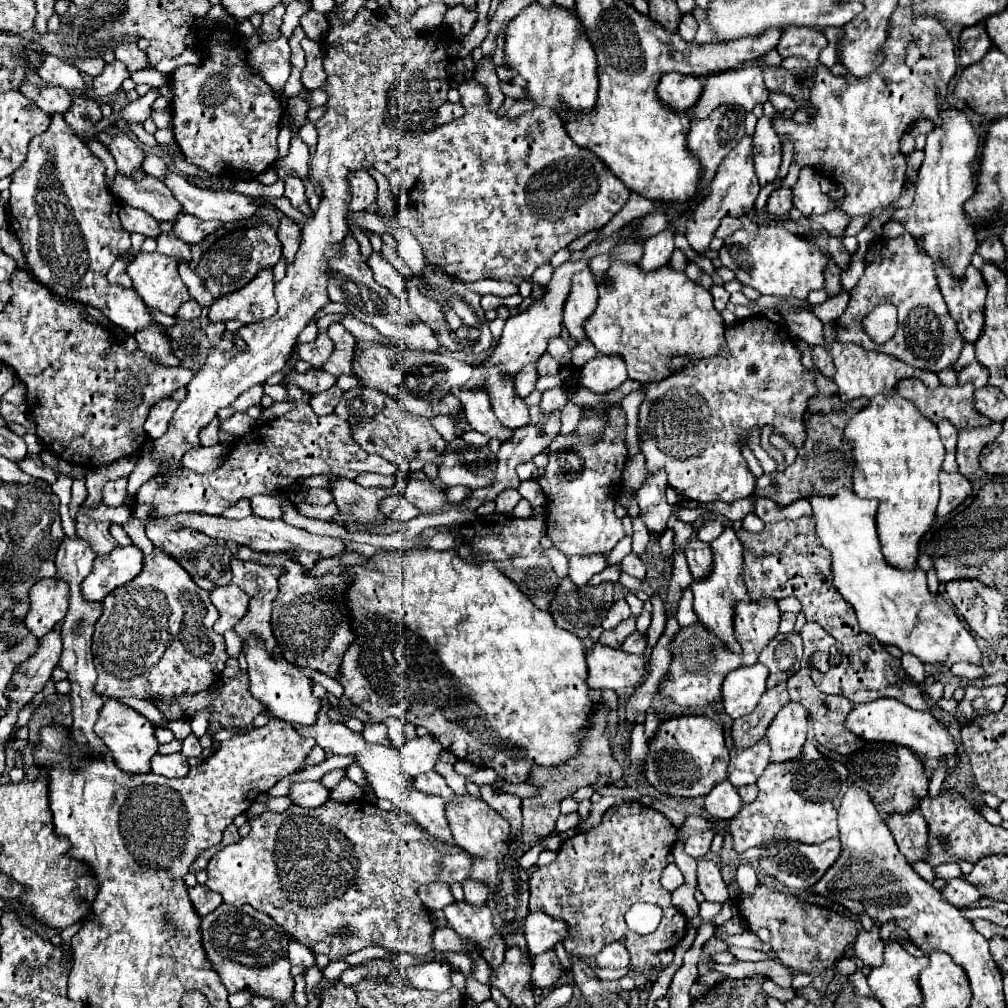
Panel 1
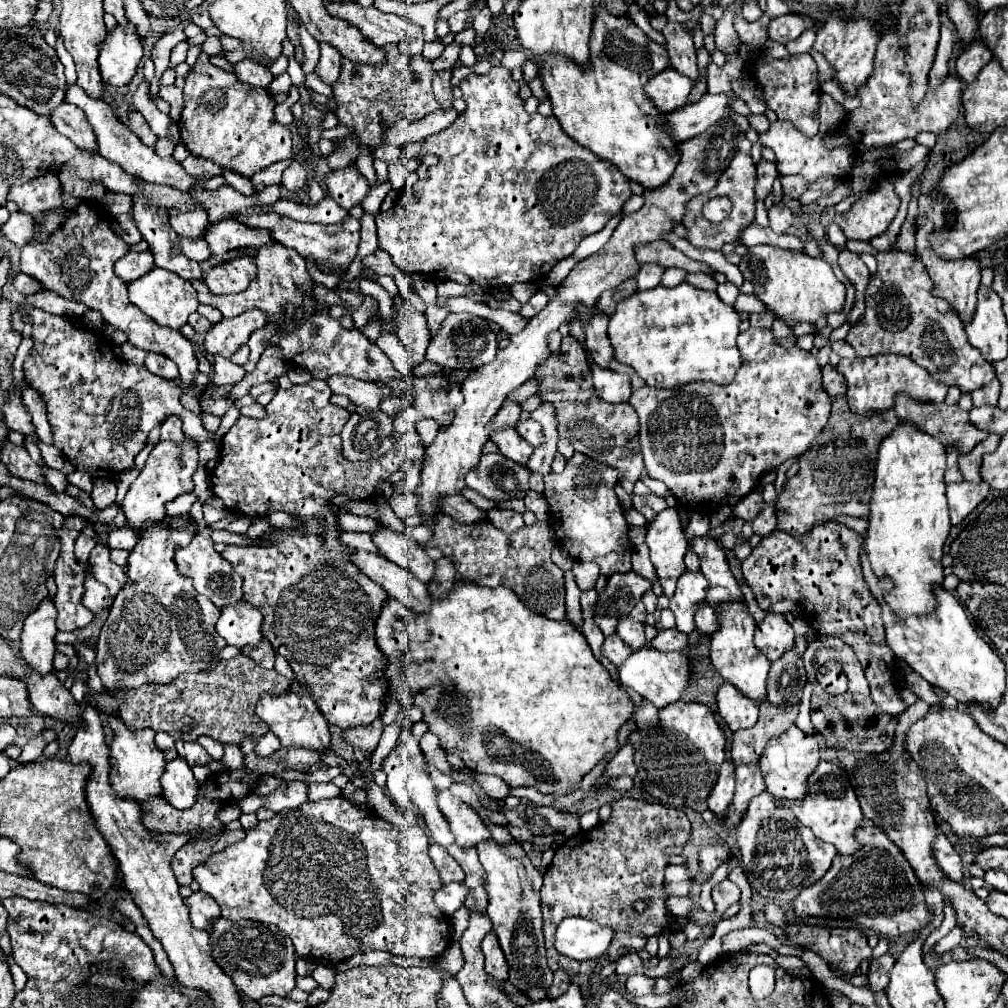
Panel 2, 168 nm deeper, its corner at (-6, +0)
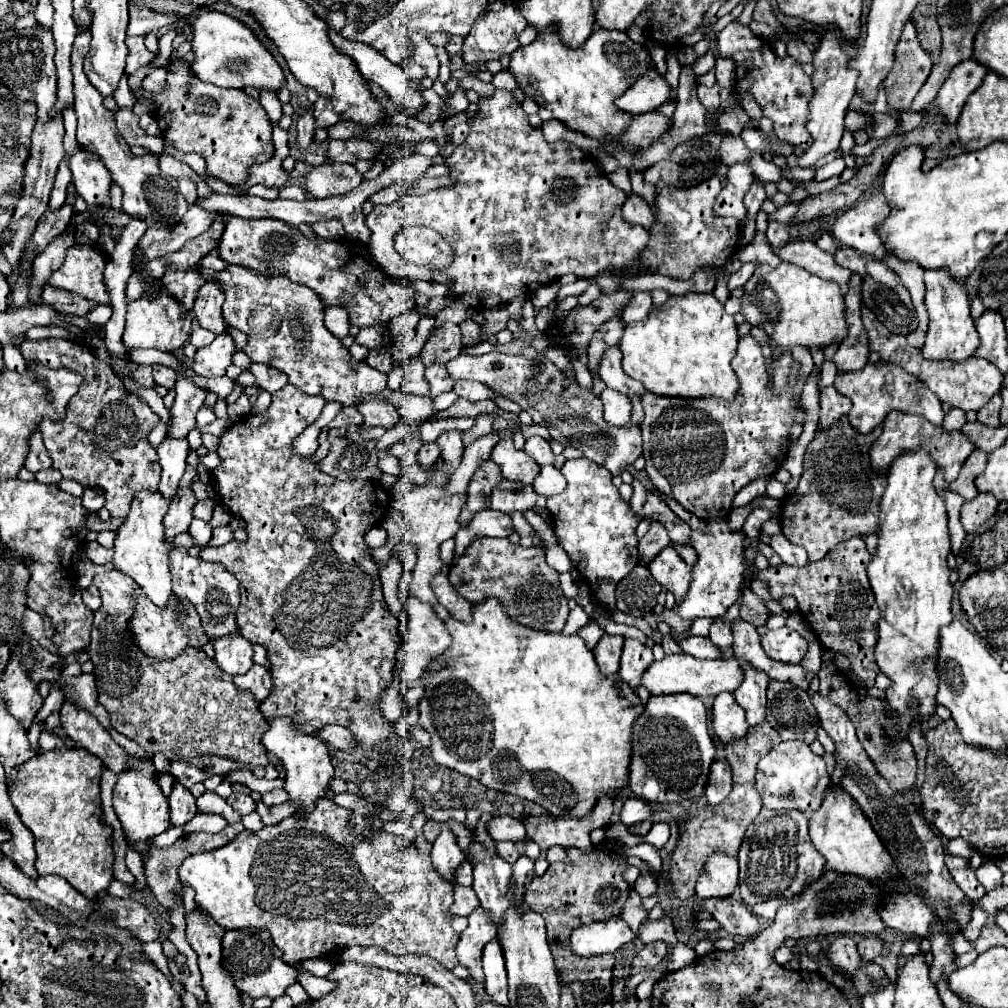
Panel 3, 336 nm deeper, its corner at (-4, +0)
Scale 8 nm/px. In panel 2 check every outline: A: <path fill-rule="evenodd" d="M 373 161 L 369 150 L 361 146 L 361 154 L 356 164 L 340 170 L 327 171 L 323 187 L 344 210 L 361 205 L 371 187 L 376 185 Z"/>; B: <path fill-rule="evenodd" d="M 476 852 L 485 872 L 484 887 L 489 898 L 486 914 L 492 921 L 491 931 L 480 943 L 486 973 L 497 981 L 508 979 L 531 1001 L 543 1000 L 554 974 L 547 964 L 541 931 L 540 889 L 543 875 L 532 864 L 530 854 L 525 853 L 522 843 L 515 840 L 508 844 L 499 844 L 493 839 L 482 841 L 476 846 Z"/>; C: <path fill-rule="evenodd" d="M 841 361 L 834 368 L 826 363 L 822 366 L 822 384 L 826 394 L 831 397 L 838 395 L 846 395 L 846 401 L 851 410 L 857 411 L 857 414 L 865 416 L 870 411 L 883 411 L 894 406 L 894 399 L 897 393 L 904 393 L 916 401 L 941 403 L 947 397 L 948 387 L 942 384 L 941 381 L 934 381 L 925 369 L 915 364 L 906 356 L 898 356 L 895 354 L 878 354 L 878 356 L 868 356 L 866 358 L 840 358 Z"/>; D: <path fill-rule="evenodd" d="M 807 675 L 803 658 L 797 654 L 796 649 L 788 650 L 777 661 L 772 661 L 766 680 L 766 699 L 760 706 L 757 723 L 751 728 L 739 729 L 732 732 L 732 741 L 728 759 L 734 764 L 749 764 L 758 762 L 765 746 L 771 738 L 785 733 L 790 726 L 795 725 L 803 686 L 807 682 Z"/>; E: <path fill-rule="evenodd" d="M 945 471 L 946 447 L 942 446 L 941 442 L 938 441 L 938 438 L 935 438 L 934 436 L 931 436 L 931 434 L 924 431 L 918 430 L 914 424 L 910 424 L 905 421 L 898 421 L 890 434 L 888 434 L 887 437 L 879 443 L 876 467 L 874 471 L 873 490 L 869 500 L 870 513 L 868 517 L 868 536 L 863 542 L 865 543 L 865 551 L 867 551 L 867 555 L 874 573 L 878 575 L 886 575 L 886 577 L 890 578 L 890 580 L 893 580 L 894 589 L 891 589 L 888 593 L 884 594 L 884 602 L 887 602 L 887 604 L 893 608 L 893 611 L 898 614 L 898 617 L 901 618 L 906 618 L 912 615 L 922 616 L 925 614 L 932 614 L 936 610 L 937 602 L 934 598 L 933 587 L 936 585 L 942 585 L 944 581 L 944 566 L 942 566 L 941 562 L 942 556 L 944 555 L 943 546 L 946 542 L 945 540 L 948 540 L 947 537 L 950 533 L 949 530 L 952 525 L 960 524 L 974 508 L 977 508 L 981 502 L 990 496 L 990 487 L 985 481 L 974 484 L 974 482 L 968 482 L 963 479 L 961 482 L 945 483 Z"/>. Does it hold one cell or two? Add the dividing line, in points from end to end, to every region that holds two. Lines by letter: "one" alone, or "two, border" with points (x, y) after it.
A: two, border (354, 164), (362, 175), (371, 186)
B: two, border (493, 929), (498, 944), (504, 953), (508, 978)
C: two, border (836, 367), (844, 378), (846, 394)
D: two, border (765, 700), (776, 705), (789, 704), (791, 702), (795, 702), (798, 705)
E: two, border (946, 483), (945, 497), (949, 521), (952, 524)

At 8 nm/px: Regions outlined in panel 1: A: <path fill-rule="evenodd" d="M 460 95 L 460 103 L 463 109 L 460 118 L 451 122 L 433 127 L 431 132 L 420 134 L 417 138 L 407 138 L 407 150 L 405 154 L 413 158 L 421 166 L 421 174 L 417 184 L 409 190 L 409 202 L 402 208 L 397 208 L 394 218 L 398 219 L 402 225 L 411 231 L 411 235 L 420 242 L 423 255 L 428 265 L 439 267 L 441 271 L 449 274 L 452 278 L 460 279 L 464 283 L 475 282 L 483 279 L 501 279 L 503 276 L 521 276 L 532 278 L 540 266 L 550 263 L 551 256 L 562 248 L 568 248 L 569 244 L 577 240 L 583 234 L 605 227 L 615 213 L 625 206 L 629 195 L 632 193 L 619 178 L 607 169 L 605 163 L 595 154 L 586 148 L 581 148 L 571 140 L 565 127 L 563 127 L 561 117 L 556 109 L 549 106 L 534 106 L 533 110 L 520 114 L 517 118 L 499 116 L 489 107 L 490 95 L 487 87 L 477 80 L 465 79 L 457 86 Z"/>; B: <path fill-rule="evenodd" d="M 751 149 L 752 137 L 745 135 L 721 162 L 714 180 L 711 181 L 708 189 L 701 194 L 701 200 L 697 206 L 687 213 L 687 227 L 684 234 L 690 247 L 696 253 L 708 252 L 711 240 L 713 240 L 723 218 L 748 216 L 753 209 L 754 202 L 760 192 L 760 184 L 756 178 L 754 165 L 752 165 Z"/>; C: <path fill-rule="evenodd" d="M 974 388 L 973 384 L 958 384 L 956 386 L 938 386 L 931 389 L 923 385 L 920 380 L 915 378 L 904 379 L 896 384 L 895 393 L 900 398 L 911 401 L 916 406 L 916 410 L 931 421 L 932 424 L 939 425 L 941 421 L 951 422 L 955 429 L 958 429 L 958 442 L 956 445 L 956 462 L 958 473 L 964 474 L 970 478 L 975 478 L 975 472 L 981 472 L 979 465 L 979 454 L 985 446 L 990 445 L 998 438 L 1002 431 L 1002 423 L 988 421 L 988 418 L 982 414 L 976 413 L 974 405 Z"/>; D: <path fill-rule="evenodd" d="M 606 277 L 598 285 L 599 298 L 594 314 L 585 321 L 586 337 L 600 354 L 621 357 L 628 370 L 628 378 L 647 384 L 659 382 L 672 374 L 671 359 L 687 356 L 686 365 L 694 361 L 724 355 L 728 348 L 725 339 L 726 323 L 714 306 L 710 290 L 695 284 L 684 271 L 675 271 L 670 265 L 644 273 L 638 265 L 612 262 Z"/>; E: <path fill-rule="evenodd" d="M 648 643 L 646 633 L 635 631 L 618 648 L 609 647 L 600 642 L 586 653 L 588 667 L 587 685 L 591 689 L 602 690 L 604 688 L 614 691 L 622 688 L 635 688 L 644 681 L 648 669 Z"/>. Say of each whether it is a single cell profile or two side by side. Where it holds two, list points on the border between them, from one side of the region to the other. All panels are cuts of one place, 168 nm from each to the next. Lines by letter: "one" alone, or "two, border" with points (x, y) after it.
A: one
B: one
C: two, border (990, 423), (968, 429), (958, 429)
D: one
E: two, border (619, 649), (628, 653), (646, 654)

